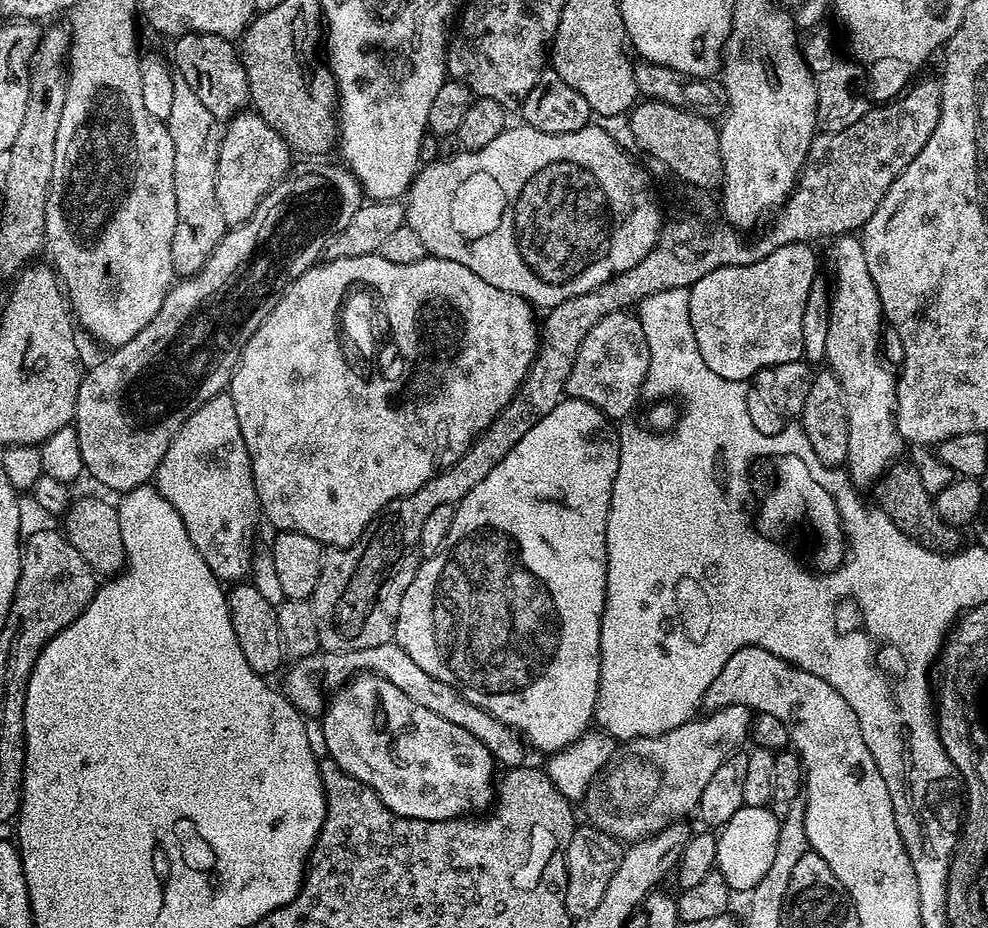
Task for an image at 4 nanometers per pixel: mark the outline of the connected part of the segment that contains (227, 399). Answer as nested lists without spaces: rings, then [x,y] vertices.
[[[217,391],[209,400],[199,401],[186,422],[182,422],[158,466],[154,487],[159,490],[162,498],[166,498],[166,502],[174,506],[174,510],[178,510],[178,518],[182,518],[182,526],[186,526],[186,534],[190,542],[194,542],[194,550],[202,554],[202,562],[210,566],[217,580],[240,582],[251,573],[254,557],[252,531],[256,528],[256,516],[258,520],[256,487],[250,454],[238,426],[238,414],[234,411],[234,402],[227,391]]]

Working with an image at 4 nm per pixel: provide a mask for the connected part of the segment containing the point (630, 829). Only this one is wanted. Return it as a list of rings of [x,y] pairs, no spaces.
[[[726,706],[702,716],[687,720],[682,726],[661,736],[643,736],[627,741],[623,745],[624,753],[622,748],[611,767],[592,781],[584,795],[582,807],[588,815],[587,823],[615,840],[639,842],[671,824],[683,821],[687,812],[695,813],[702,798],[702,790],[706,790],[706,782],[710,782],[718,766],[722,766],[722,762],[726,762],[726,758],[743,745],[740,743],[749,739],[754,712],[746,706]]]

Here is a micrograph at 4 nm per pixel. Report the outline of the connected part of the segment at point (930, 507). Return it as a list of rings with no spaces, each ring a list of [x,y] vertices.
[[[900,463],[889,464],[884,475],[874,485],[874,493],[876,492],[878,500],[876,502],[880,511],[886,513],[894,522],[894,526],[898,526],[898,530],[902,530],[902,534],[910,537],[915,544],[920,544],[932,552],[943,552],[945,554],[961,551],[966,544],[966,541],[960,537],[961,529],[946,524],[938,514],[936,501],[922,486],[922,478],[918,478],[915,463]]]

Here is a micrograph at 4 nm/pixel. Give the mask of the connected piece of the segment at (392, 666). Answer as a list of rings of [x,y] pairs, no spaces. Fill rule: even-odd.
[[[395,642],[382,646],[370,646],[366,650],[350,650],[349,652],[325,652],[319,650],[312,656],[302,657],[291,665],[288,673],[285,671],[282,691],[288,697],[288,701],[305,717],[319,717],[323,713],[330,697],[340,688],[343,688],[353,676],[361,672],[372,672],[375,676],[386,678],[386,682],[394,682],[406,698],[414,698],[418,706],[426,706],[426,710],[434,710],[438,718],[446,718],[446,722],[454,722],[454,726],[462,726],[462,730],[468,730],[490,750],[497,765],[504,764],[505,769],[519,768],[525,763],[524,748],[526,744],[510,726],[506,726],[494,714],[482,710],[482,706],[474,706],[474,702],[466,699],[462,692],[451,688],[446,682],[438,682],[402,646]]]

